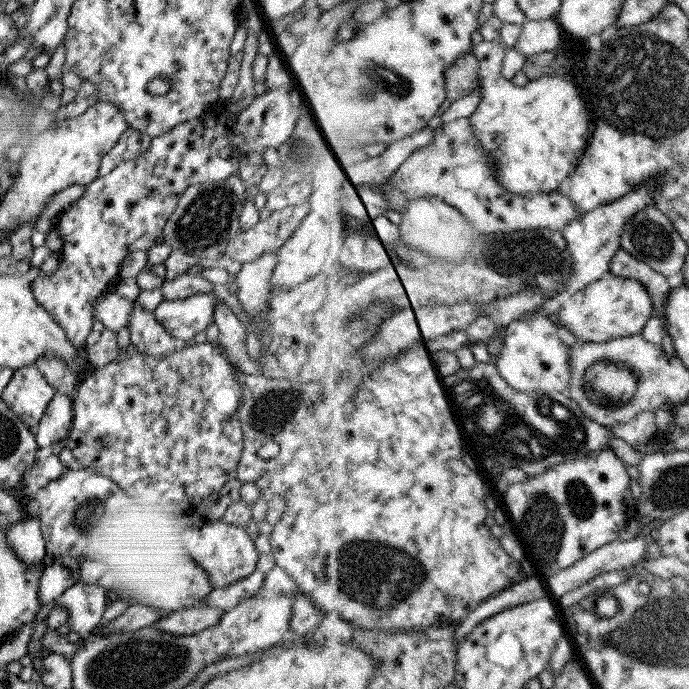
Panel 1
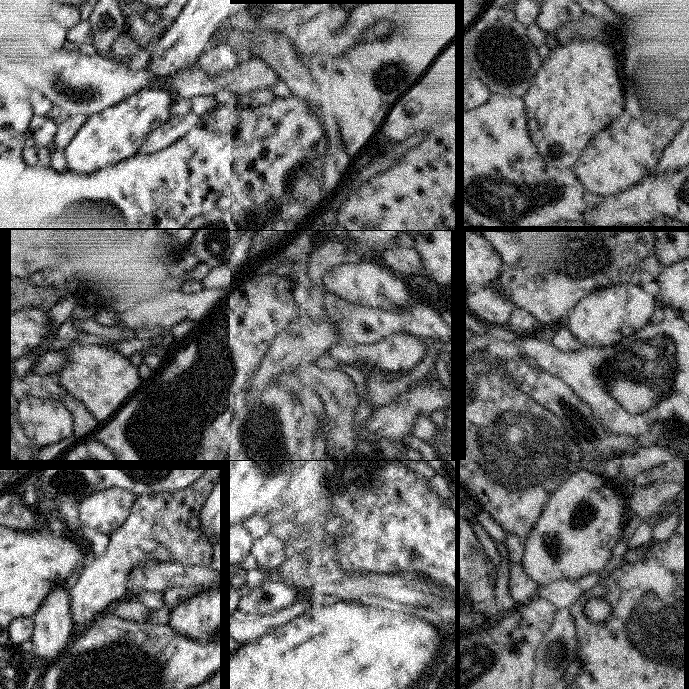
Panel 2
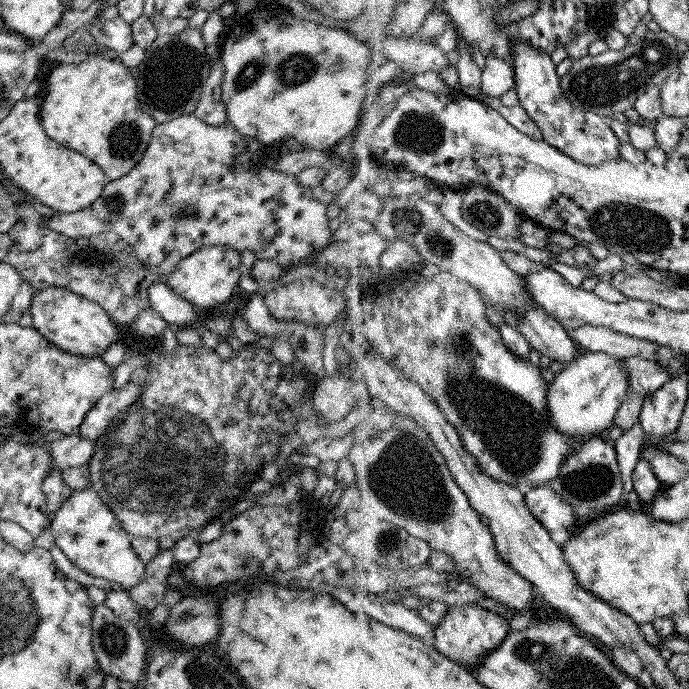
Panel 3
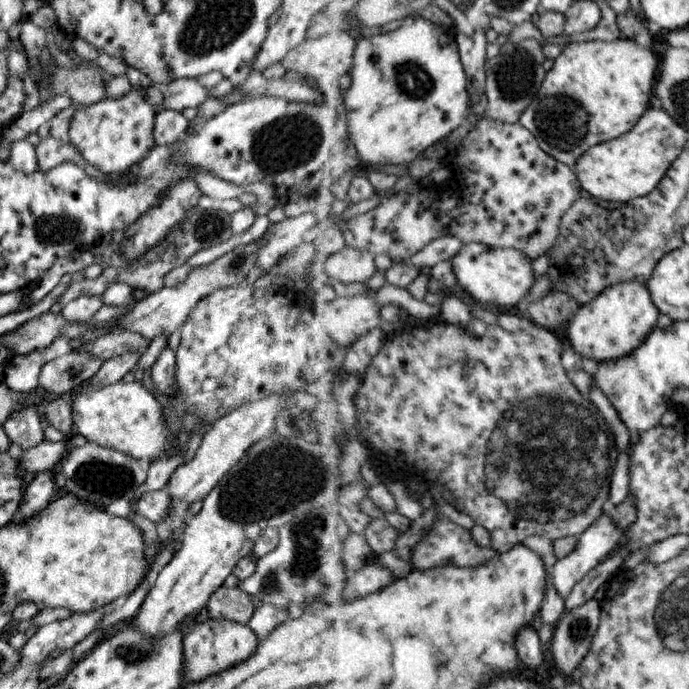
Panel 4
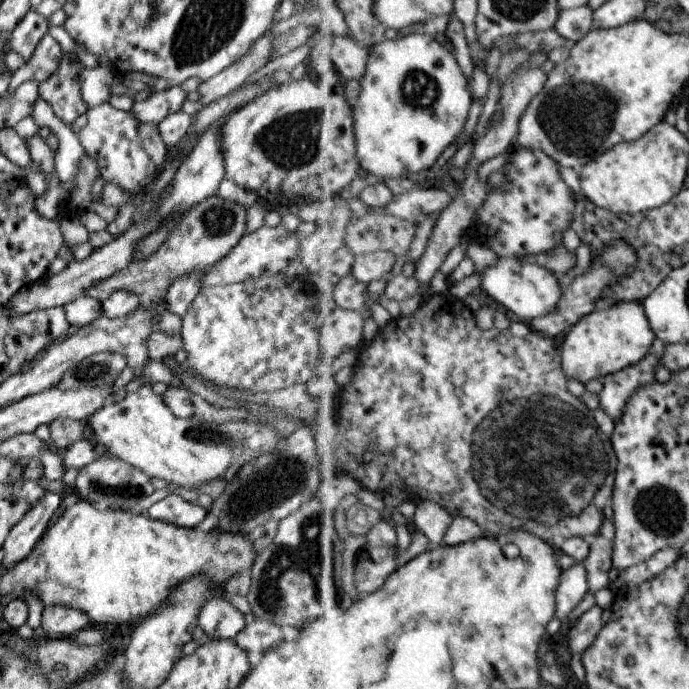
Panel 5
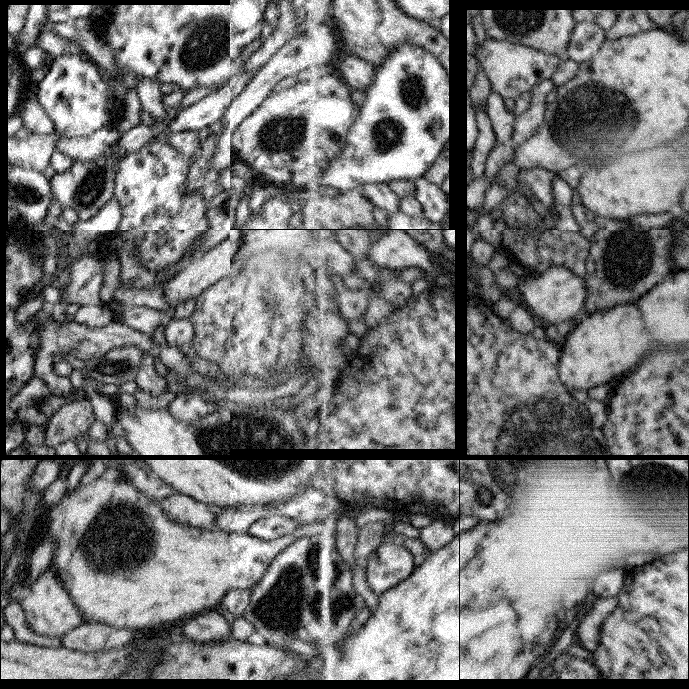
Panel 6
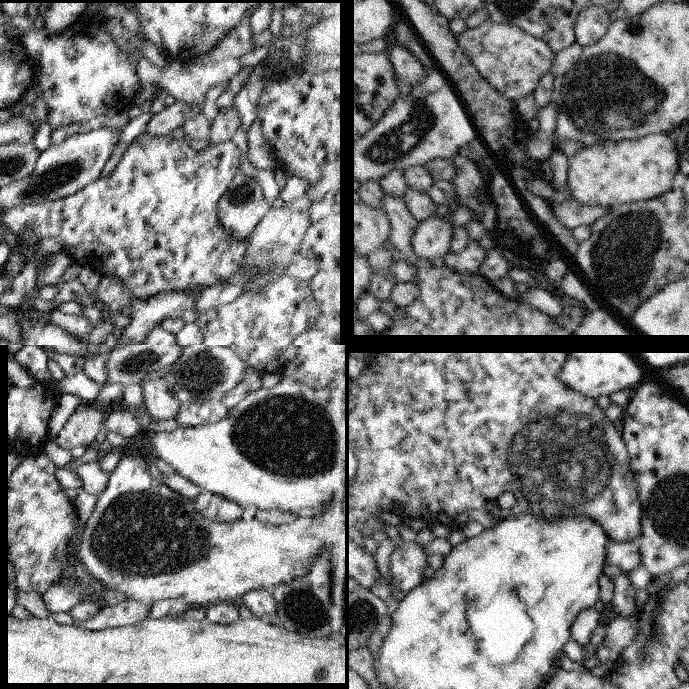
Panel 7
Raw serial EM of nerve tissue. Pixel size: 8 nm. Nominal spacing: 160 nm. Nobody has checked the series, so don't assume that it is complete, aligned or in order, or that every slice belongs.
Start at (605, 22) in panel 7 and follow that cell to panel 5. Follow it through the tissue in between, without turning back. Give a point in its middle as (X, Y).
(574, 24)

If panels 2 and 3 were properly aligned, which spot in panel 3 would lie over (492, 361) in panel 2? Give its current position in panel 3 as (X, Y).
(195, 371)

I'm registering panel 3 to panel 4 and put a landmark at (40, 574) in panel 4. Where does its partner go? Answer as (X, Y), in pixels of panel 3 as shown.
(652, 581)

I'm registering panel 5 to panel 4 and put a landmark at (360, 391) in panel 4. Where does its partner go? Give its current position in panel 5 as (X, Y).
(359, 384)

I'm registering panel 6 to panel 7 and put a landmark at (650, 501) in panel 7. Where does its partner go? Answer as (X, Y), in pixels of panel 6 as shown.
(628, 488)

